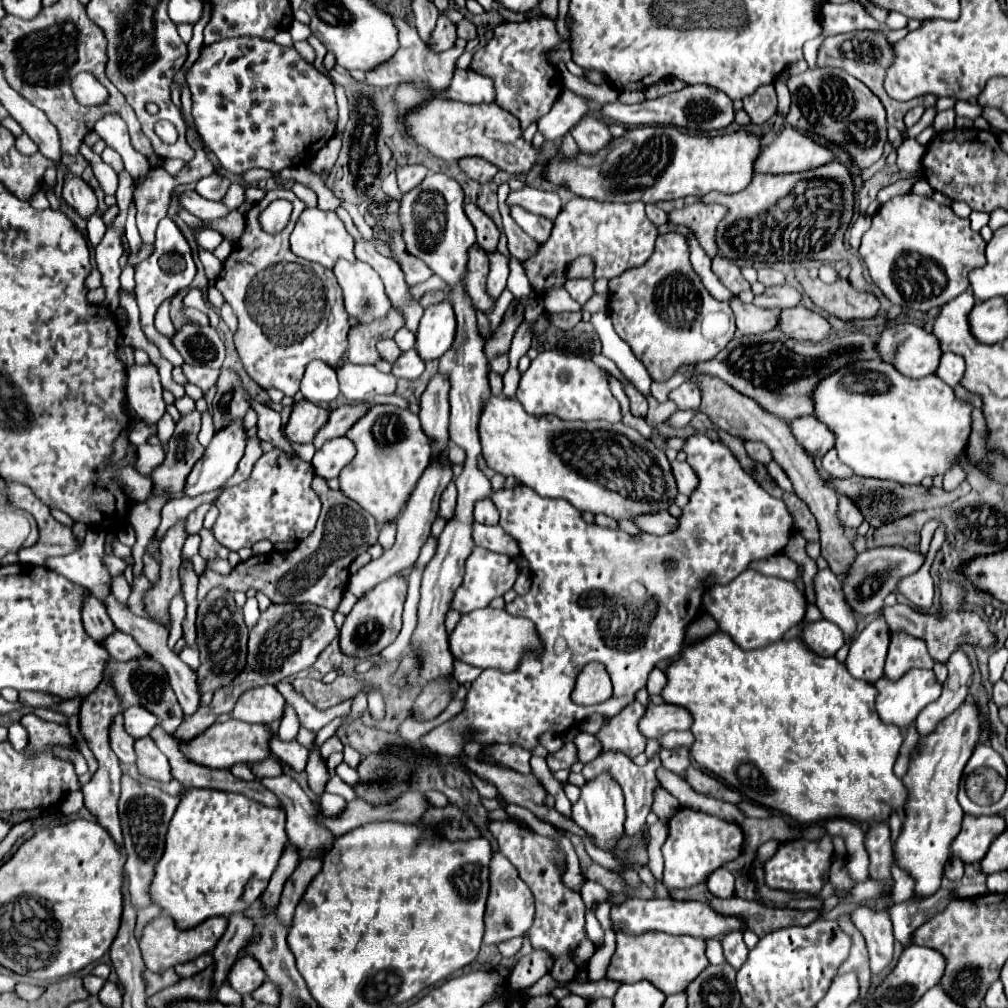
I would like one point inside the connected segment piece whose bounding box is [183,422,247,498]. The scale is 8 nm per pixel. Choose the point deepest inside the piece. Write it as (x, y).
(219, 462)

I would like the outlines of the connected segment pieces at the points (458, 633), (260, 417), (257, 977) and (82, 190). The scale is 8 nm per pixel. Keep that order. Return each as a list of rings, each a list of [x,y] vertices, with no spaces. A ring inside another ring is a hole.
[[[487,606],[461,616],[461,620],[457,622],[455,630],[449,636],[449,650],[457,660],[465,664],[511,672],[517,668],[521,654],[525,654],[525,650],[535,650],[535,652],[541,650],[541,640],[537,638],[533,622],[519,616],[511,616],[505,610]]]
[[[249,398],[249,406],[257,412],[257,428],[259,428],[257,436],[261,440],[271,442],[279,450],[289,450],[289,454],[293,454],[293,448],[289,446],[289,440],[281,432],[281,416],[279,416],[279,412],[259,404],[253,398]]]
[[[251,956],[237,958],[237,962],[233,964],[227,976],[229,986],[235,988],[239,994],[251,994],[253,990],[257,990],[257,986],[261,986],[263,980],[265,980],[265,972],[261,970],[259,962]]]
[[[69,172],[63,186],[63,200],[85,220],[97,214],[97,198],[93,190],[81,178],[73,178]]]

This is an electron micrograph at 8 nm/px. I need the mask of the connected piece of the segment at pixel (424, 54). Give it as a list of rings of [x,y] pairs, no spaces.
[[[393,16],[393,24],[399,30],[399,50],[397,54],[393,54],[387,62],[383,62],[381,66],[373,68],[367,72],[365,82],[373,84],[373,86],[397,86],[397,82],[429,82],[431,90],[445,90],[445,86],[449,86],[457,58],[463,54],[463,48],[451,48],[445,54],[433,54],[427,44],[419,38],[417,30],[413,26],[409,26],[403,18]]]

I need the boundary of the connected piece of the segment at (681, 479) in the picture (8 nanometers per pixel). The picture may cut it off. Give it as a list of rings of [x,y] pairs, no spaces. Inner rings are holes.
[[[671,462],[671,468],[673,468],[673,476],[677,480],[677,490],[681,494],[691,494],[693,492],[693,486],[697,486],[697,476],[693,474],[693,468],[687,464],[687,462]]]

